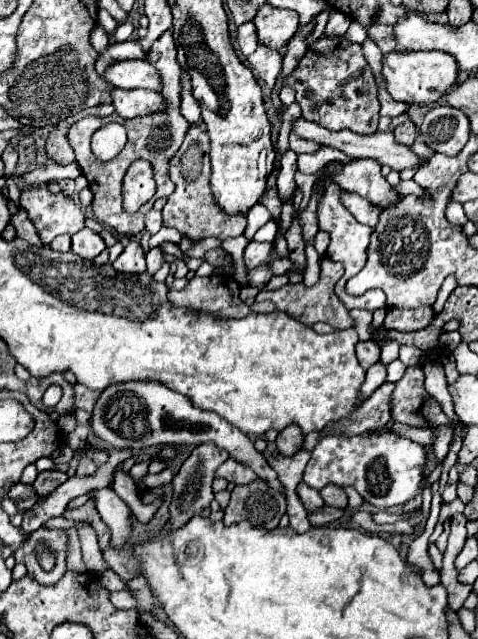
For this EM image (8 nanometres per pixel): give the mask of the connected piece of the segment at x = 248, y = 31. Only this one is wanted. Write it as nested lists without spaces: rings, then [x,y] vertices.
[[[244,23],[238,27],[238,45],[246,57],[256,51],[258,37],[256,37],[256,25],[254,23]]]

